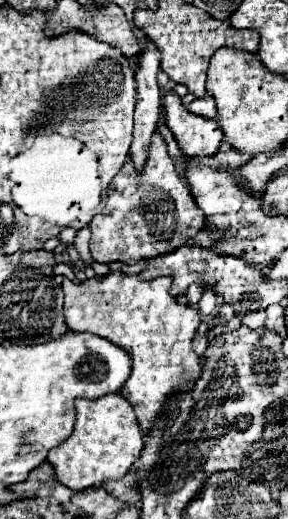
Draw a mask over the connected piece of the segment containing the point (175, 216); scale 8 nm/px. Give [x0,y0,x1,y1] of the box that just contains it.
[90,132,206,264]

